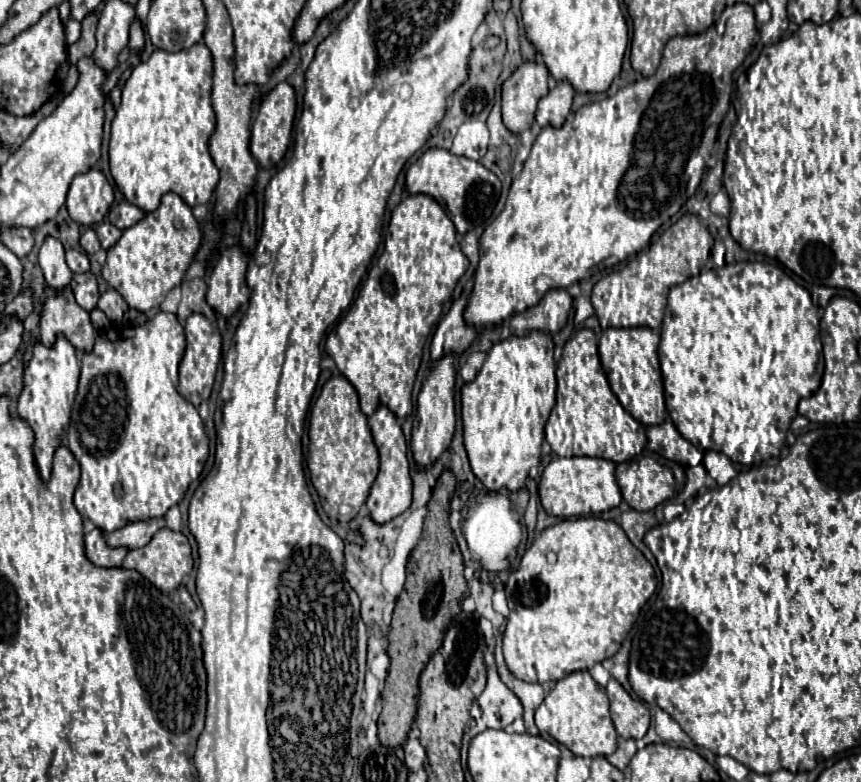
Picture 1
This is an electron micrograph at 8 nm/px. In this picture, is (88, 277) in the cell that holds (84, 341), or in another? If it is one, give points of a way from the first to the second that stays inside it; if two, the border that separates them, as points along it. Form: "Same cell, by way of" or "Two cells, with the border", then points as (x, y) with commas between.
Two cells, with the border (69, 286), (72, 288), (73, 294), (75, 295), (76, 301), (80, 304), (80, 307), (83, 307), (86, 311), (90, 312)

